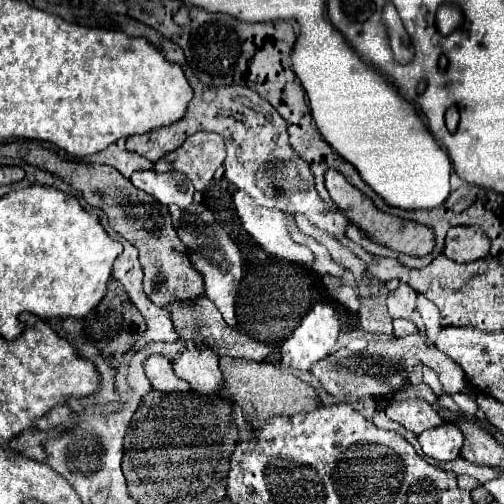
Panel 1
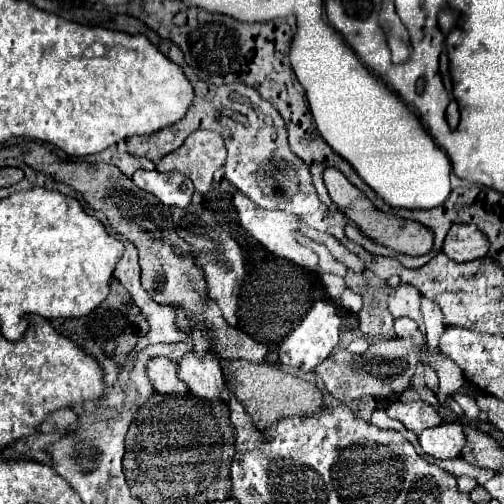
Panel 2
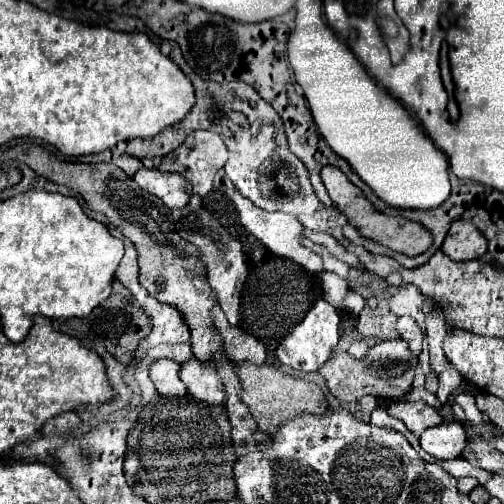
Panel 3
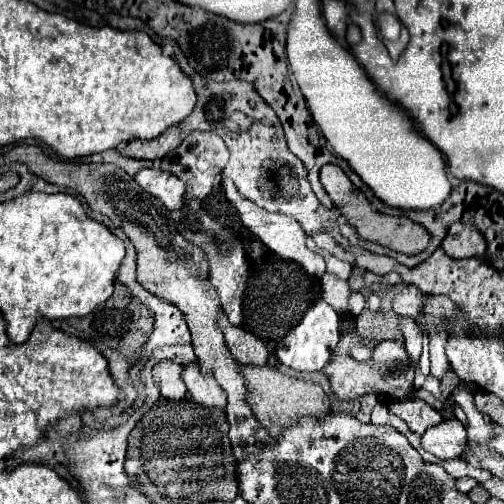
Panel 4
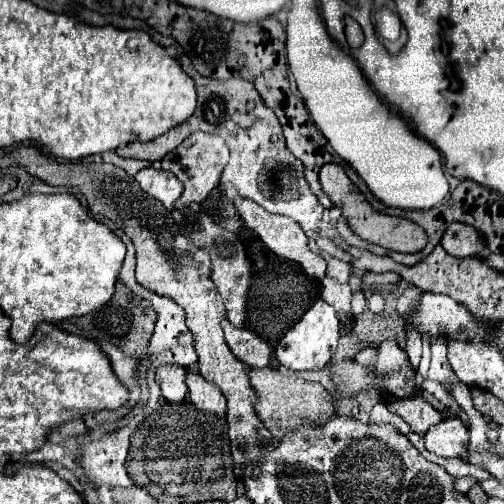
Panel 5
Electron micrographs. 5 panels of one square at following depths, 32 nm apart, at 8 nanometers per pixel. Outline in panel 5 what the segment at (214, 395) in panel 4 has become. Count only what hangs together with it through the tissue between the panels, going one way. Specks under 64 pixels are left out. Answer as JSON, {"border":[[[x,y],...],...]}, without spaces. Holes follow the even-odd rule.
{"border":[[[188,370],[188,390],[190,390],[190,400],[192,404],[202,410],[202,412],[212,412],[212,414],[226,414],[226,398],[224,394],[214,388],[212,382],[206,382],[198,374],[198,370]]]}

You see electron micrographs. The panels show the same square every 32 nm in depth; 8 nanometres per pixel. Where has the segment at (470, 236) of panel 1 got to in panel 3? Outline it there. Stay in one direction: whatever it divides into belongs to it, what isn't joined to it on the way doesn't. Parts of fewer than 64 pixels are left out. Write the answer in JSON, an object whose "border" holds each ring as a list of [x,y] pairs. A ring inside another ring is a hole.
{"border":[[[458,220],[450,226],[450,232],[446,234],[442,250],[452,260],[474,260],[486,254],[488,242],[472,222]]]}

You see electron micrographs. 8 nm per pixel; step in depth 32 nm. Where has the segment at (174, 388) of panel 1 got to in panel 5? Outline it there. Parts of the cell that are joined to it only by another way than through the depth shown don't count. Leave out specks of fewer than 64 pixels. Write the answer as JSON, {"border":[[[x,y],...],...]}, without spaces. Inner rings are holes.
{"border":[[[164,364],[164,366],[158,368],[156,382],[160,384],[162,396],[168,402],[178,404],[186,398],[186,394],[188,394],[186,376],[188,376],[188,368],[182,368],[182,366],[176,366],[176,364]]]}

